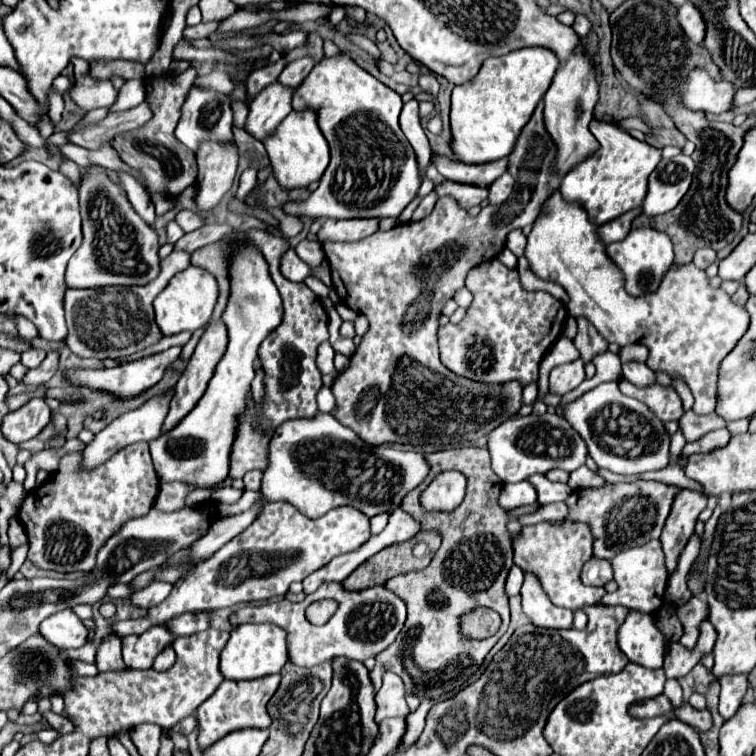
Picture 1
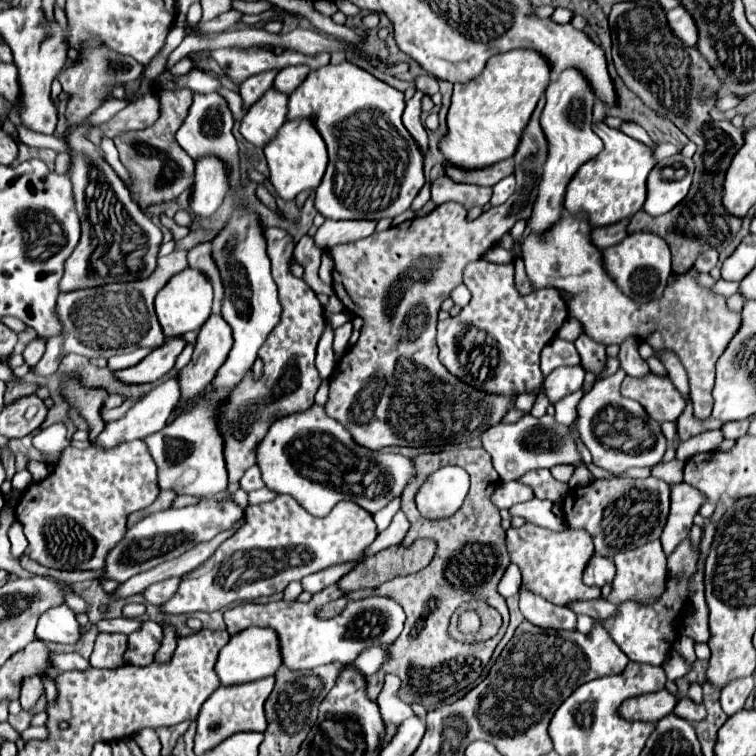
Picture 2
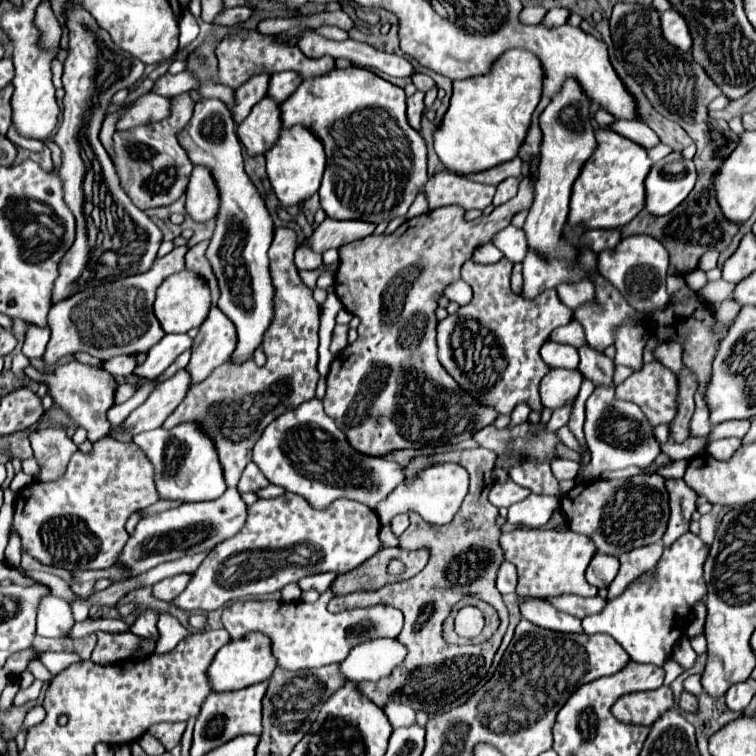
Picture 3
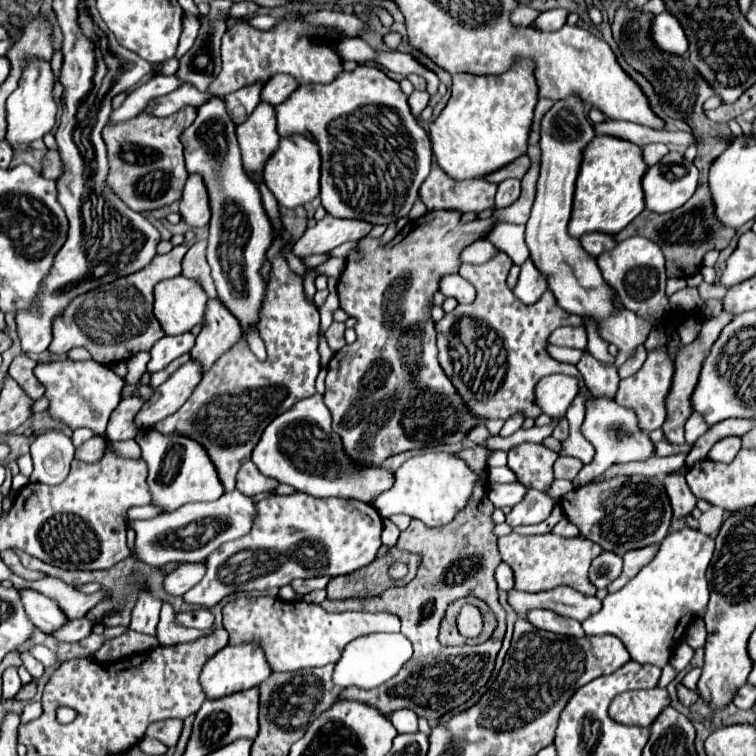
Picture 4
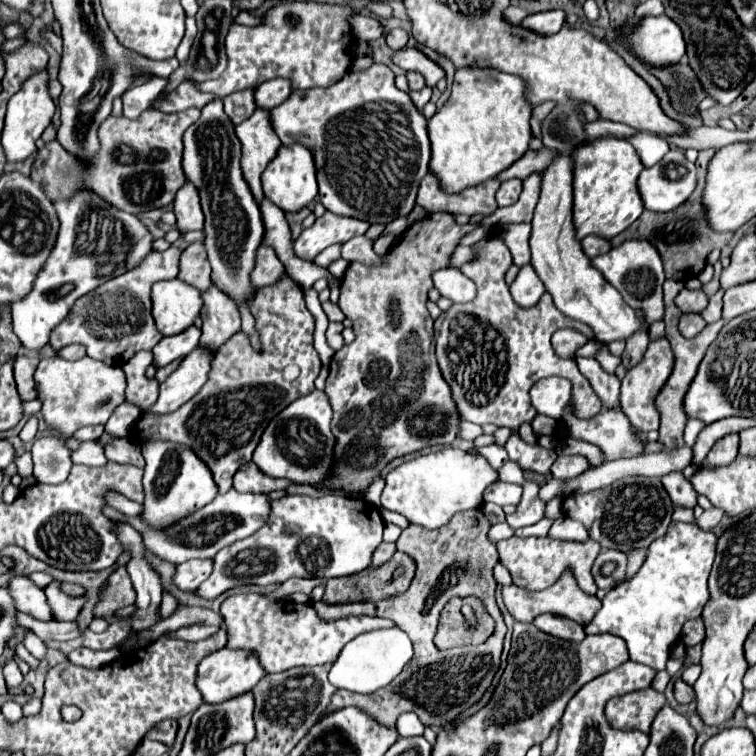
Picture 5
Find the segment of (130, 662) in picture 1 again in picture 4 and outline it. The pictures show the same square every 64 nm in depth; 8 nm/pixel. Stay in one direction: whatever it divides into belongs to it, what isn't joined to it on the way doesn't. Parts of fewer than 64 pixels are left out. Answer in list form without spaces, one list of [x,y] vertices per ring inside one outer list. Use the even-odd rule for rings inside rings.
[[[140,592],[140,598],[138,598],[136,608],[132,612],[130,630],[156,636],[156,624],[158,624],[160,606],[162,606],[160,600],[156,600],[154,596],[150,596],[148,592]]]

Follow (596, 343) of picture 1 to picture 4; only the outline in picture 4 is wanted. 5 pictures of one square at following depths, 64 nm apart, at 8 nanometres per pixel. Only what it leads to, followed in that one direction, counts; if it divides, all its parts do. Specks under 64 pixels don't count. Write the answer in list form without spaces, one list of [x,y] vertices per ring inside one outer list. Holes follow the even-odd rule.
[[[584,350],[576,368],[584,378],[584,384],[588,386],[588,390],[594,396],[612,396],[614,398],[618,382],[620,382],[614,364],[604,364],[596,360],[588,350]]]

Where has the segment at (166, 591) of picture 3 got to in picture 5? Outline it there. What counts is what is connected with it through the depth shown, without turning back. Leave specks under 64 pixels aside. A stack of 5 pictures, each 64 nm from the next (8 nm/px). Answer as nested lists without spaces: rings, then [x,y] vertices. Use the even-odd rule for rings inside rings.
[[[190,560],[176,566],[172,582],[184,592],[192,592],[208,578],[208,572],[212,572],[212,560]]]

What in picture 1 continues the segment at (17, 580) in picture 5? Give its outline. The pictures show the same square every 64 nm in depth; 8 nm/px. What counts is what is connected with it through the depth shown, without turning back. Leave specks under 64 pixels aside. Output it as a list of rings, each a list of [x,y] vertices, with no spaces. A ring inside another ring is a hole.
[[[72,610],[58,612],[44,620],[44,624],[40,624],[40,634],[60,650],[80,648],[88,640],[88,628]]]

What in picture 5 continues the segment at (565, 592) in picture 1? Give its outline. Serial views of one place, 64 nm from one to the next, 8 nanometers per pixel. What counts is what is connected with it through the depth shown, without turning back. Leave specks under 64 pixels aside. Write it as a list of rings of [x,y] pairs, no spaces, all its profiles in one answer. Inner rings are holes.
[[[512,536],[508,540],[498,542],[498,554],[500,562],[510,570],[514,584],[526,590],[544,590],[552,586],[564,572],[572,572],[580,590],[586,594],[596,594],[596,584],[592,580],[590,568],[600,552],[600,544],[594,540],[588,542],[566,542],[566,540],[554,540],[550,536],[544,538],[518,538]]]

